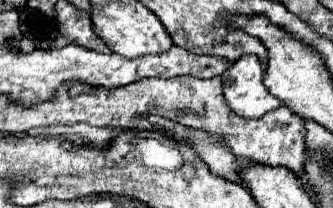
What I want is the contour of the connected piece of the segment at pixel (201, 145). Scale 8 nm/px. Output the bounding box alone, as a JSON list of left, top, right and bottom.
[143,115,241,183]

